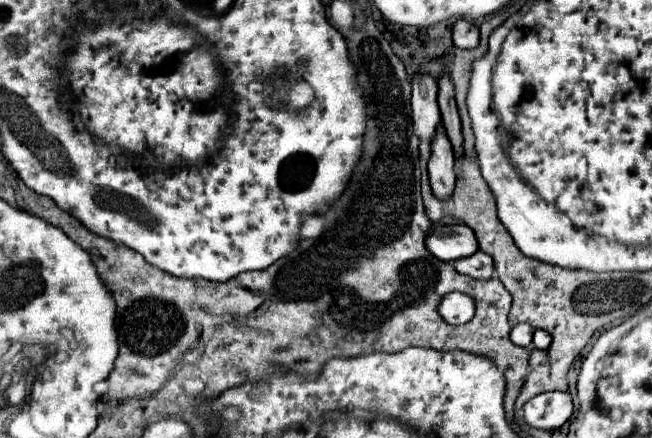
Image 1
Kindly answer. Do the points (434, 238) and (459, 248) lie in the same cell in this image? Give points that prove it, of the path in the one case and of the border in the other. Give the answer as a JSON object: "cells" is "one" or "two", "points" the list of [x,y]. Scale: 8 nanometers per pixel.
{"cells":"one","points":[[446,248]]}

